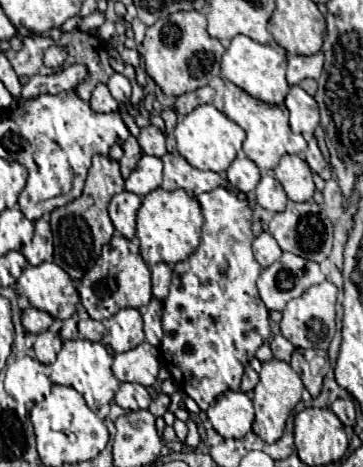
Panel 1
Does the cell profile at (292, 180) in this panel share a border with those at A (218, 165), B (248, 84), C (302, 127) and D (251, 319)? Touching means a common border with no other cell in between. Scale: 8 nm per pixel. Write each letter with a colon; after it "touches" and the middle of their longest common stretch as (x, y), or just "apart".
A: apart
B: apart
C: apart
D: apart

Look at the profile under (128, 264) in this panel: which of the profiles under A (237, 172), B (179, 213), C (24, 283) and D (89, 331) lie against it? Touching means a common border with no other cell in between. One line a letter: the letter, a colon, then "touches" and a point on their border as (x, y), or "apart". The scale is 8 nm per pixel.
A: apart
B: touches (140, 252)
C: touches (78, 293)
D: touches (96, 319)

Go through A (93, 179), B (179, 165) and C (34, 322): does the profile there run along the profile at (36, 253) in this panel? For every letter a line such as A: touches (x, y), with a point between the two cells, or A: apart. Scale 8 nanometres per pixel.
A: touches (52, 234)
B: apart
C: apart

